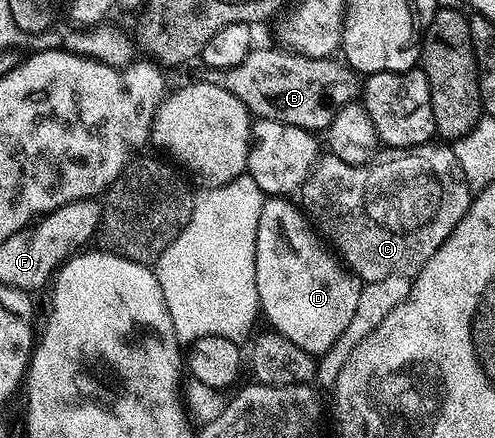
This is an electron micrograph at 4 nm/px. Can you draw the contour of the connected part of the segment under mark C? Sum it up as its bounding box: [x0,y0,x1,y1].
[298,143,474,283]

